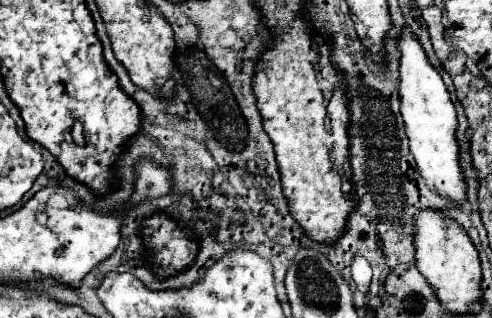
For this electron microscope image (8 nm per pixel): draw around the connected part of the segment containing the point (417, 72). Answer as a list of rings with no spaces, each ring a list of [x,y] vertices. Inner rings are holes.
[[[403,29],[401,35],[401,115],[405,121],[405,131],[409,137],[411,153],[417,161],[417,167],[425,179],[425,185],[433,189],[433,193],[449,199],[455,205],[467,205],[467,183],[463,175],[463,167],[459,161],[459,143],[455,137],[457,131],[457,113],[449,99],[447,87],[443,85],[441,75],[431,67],[421,43],[409,31]]]

